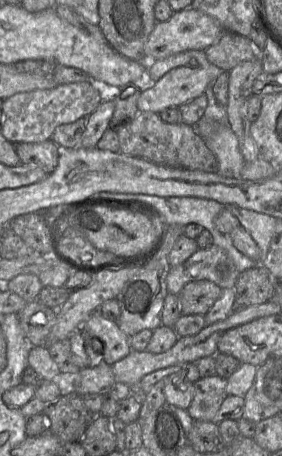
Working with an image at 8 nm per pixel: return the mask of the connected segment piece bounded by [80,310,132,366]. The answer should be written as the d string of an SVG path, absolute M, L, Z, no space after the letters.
M98 310L87 318L80 330L103 343L103 363L107 365L112 366L132 351L131 337L128 337L115 321L104 318Z

